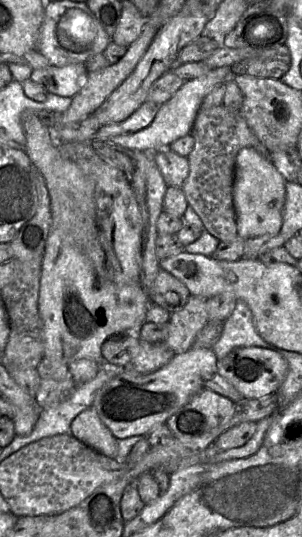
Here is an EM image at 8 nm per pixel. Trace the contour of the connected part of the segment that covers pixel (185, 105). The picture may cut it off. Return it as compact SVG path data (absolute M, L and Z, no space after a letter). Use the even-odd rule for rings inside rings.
M221 67L211 70L208 74L200 78L184 81L176 94L166 103L159 106L153 122L148 127L138 132L114 136L108 142L130 150L155 151L166 149L177 139L191 134L204 98L216 86L224 84L229 79L233 79L233 76L230 67Z

